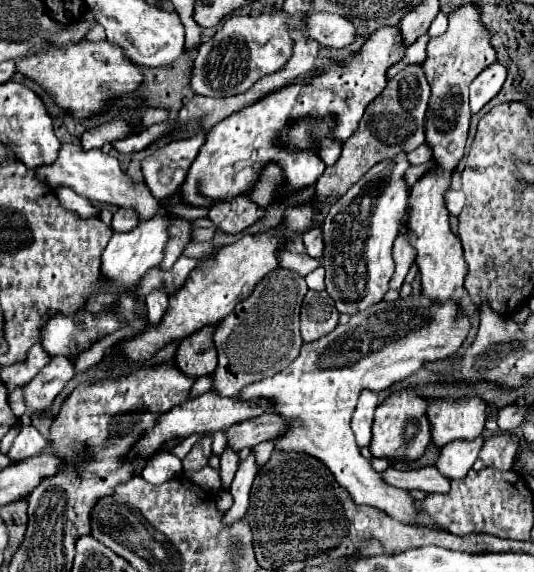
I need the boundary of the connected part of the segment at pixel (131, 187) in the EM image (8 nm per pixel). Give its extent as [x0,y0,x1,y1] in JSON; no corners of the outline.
[35,143,161,221]

